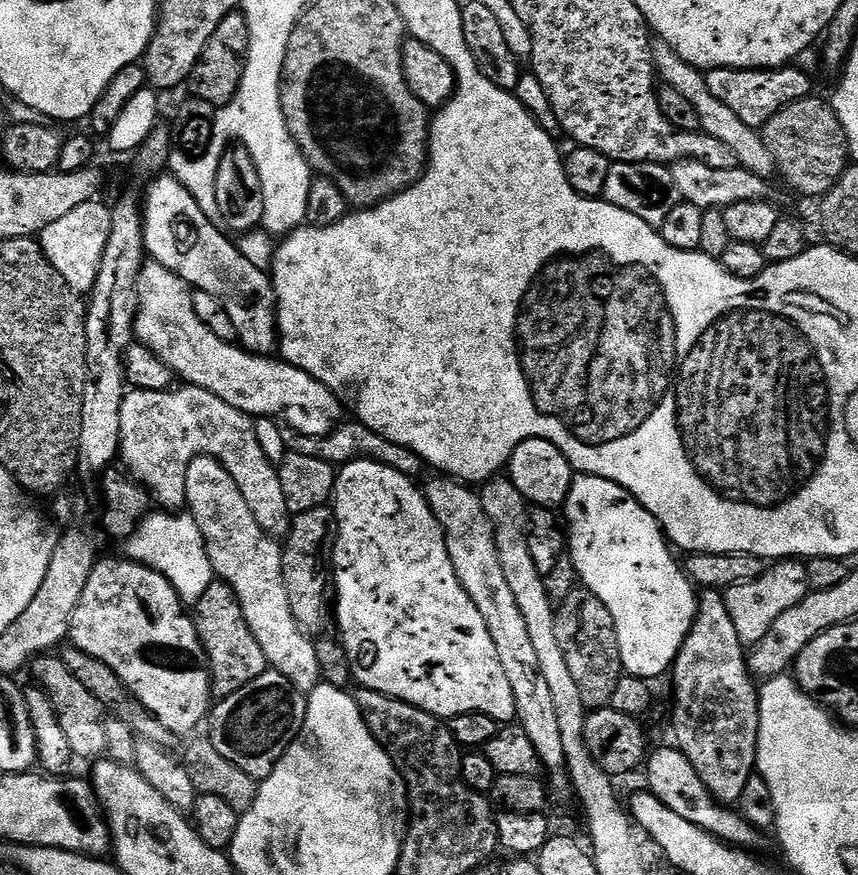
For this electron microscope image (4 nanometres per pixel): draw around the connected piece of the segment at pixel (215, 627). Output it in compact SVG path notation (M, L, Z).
M216 578L213 579L210 586L206 586L206 594L202 594L202 598L198 598L195 602L194 619L198 638L208 655L208 669L212 675L213 701L219 702L230 698L230 694L238 694L238 690L242 690L242 686L250 686L250 682L254 682L254 678L269 671L268 659L266 654L262 654L262 646L258 646L258 638L254 638L254 634L250 634L250 626L246 626L246 614L242 614L238 594L234 594L234 590L225 580Z

